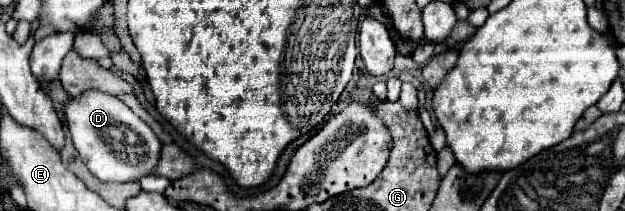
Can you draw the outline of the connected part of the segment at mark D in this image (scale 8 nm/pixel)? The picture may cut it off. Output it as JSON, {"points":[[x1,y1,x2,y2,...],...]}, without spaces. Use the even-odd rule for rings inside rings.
{"points":[[100,91,82,93,82,97,70,99,64,105,64,113,76,151,80,153,90,173,96,175,100,181,104,183,140,181,142,177,152,175,156,165,160,163,162,143,158,141,154,131,140,117,136,117,130,111,130,107,122,103,118,97],[118,129,124,129,124,137,116,137]]}

